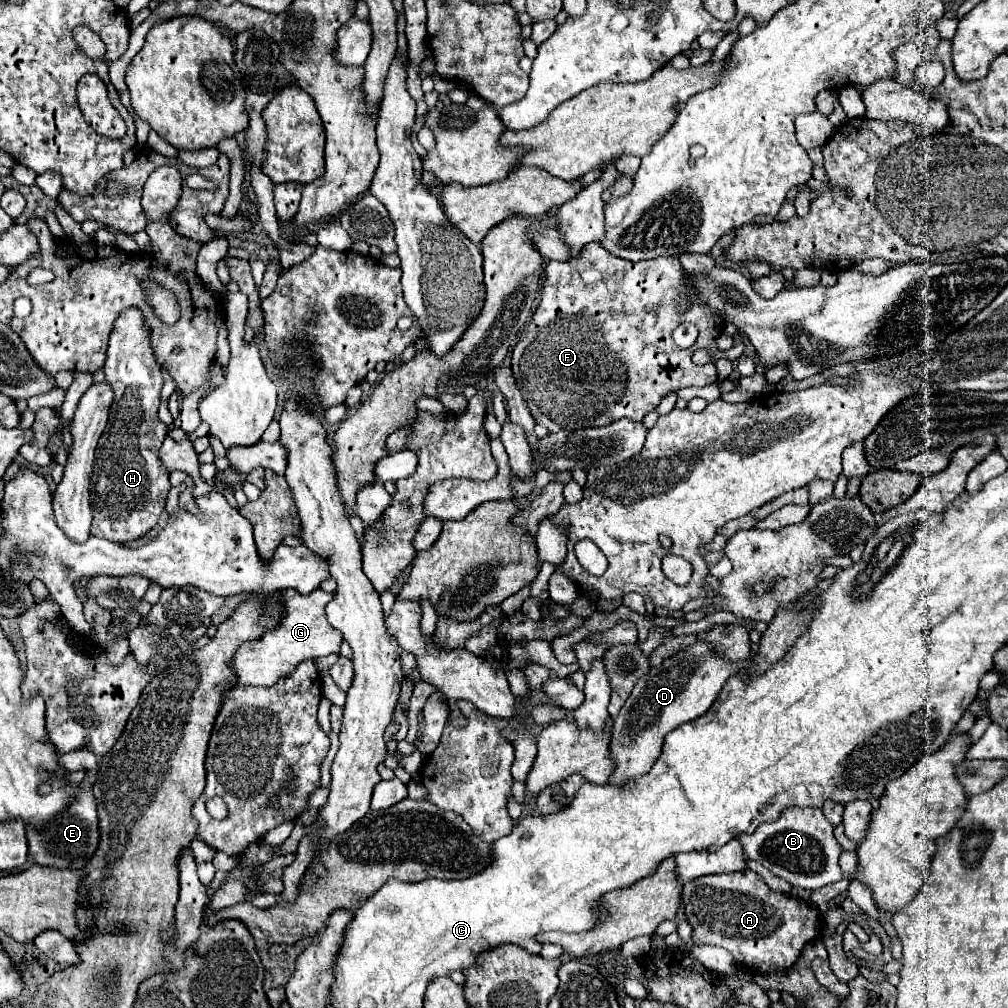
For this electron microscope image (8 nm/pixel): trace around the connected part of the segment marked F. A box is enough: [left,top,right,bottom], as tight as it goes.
[512,243,744,433]

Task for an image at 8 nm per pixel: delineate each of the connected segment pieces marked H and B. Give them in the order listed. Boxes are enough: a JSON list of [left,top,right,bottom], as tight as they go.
[[90,307,172,543],[738,809,844,889]]

